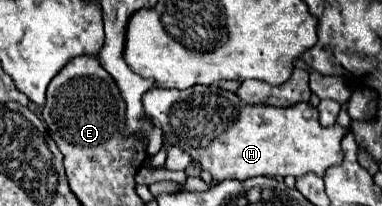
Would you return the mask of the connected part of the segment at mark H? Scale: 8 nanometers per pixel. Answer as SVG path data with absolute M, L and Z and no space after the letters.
M193 85L189 89L163 89L153 87L143 95L145 113L163 129L165 139L191 155L203 171L211 173L213 181L237 179L245 181L249 177L301 177L309 171L323 175L327 167L339 165L343 161L341 139L347 129L333 125L321 127L317 109L311 103L295 103L289 107L271 107L271 105L249 105L237 97L237 93L225 91L217 85Z

